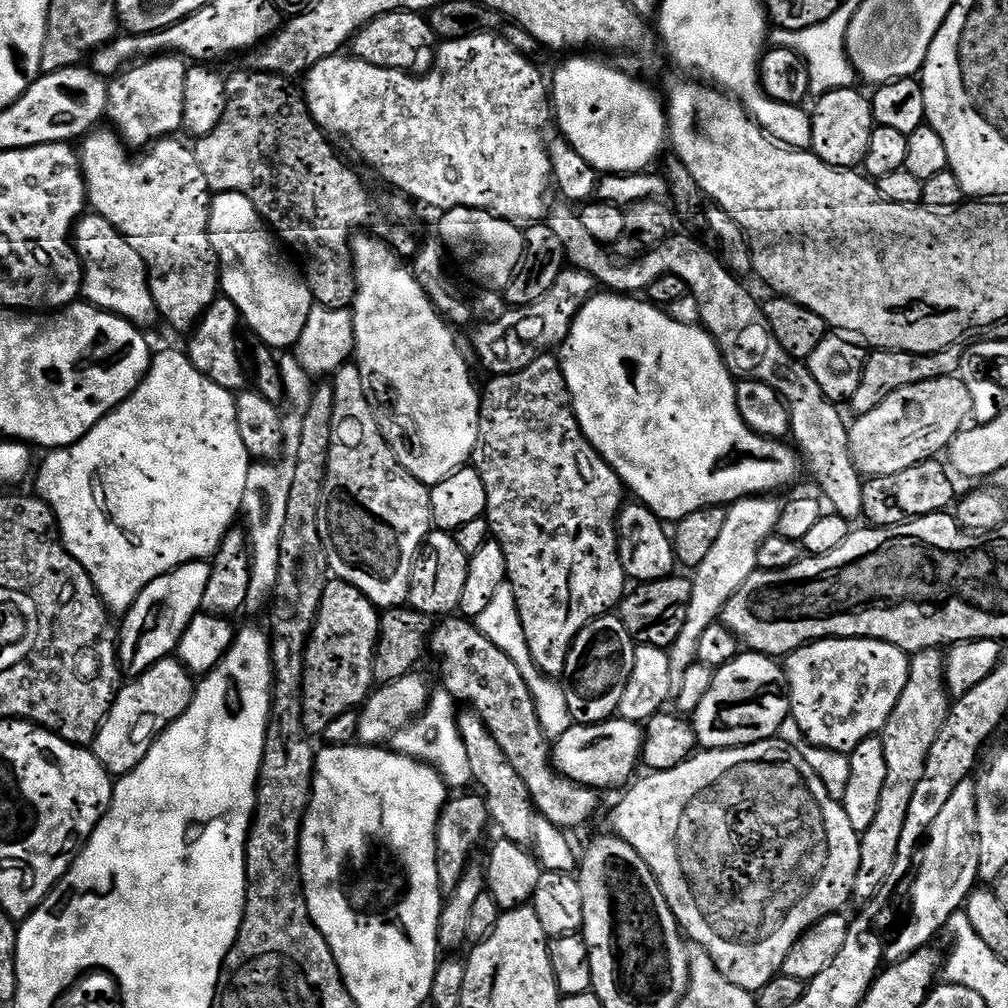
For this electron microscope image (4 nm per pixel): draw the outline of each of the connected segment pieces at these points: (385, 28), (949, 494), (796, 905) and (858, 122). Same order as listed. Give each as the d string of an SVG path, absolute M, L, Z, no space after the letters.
M391 12L374 18L357 32L350 41L351 55L379 68L393 68L409 74L427 74L432 71L434 49L438 38L428 25L427 15L418 12Z
M936 458L923 460L910 466L910 470L898 470L898 474L886 474L865 479L862 490L863 519L869 525L878 528L893 528L896 524L917 520L919 516L951 509L957 499L956 488L952 485L954 476L943 463L940 465L940 462Z
M782 739L763 740L757 744L747 744L741 748L714 748L700 750L688 757L674 770L665 772L648 772L640 781L627 789L628 793L620 800L620 805L612 812L611 831L621 836L650 866L670 910L680 923L683 935L697 948L704 948L710 958L714 958L714 966L734 982L734 986L742 986L742 990L753 994L760 992L766 982L770 982L783 969L786 954L794 946L794 942L811 926L817 924L823 916L830 916L841 911L847 900L853 899L854 878L858 874L860 861L861 833L850 826L850 818L846 818L843 803L835 800L822 786L822 778L810 770L806 758L802 758L799 747L787 744Z
M859 87L843 88L833 92L823 93L816 104L816 109L811 109L812 118L812 146L810 151L822 162L826 162L835 168L847 168L856 170L863 165L866 158L866 150L870 150L870 134L874 127L872 119L872 101L867 95L860 93Z

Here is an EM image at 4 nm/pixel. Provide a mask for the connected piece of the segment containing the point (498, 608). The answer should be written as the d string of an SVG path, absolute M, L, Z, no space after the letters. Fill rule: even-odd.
M505 582L502 586L498 586L498 591L495 592L494 599L490 601L490 606L486 606L486 610L482 610L478 620L486 629L489 638L497 641L502 651L516 663L518 670L523 672L526 686L530 686L530 694L536 703L544 735L548 737L549 741L555 742L573 726L570 706L564 693L563 683L559 679L544 675L530 654L530 646L526 642L526 634L522 630L522 618L518 618L518 606L511 584Z

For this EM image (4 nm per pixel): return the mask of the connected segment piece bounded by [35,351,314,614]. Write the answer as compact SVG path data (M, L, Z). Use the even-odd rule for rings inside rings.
M157 351L152 358L152 364L148 367L148 373L144 375L144 380L141 382L126 399L119 404L118 407L110 414L106 414L103 416L98 423L91 430L86 433L85 436L77 444L71 444L69 448L57 448L55 450L49 451L47 453L48 456L44 460L44 465L39 468L38 471L35 473L36 476L36 488L35 491L38 493L39 499L46 501L46 503L50 506L50 510L56 516L56 525L60 527L60 538L63 540L64 545L66 546L66 550L73 556L79 564L83 566L86 570L86 574L90 574L90 578L94 582L94 586L98 590L98 594L100 595L100 599L104 602L104 607L108 609L109 613L112 614L123 614L129 612L129 610L134 606L134 602L138 598L138 594L142 594L142 590L146 587L150 582L154 582L154 578L158 578L159 576L165 576L168 572L172 572L175 568L181 568L184 564L189 564L190 562L194 562L195 560L203 560L207 561L209 558L215 556L218 549L220 549L220 543L224 541L224 535L227 534L229 528L233 527L237 523L236 515L240 512L240 507L244 512L244 526L248 533L248 540L249 540L249 547L252 549L252 570L251 570L251 578L250 578L250 587L247 591L247 598L246 602L244 603L244 608L247 611L252 612L260 612L269 607L271 594L273 589L276 587L277 578L278 578L278 558L280 557L280 546L281 546L281 536L282 536L282 529L283 524L286 523L286 515L287 515L287 499L290 498L290 487L291 483L294 482L294 473L295 467L297 465L297 458L298 458L298 449L299 449L299 439L302 436L302 423L305 417L306 411L310 408L310 398L312 397L314 391L314 380L313 377L309 375L306 370L303 370L301 364L295 358L295 355L286 354L283 355L279 359L279 366L280 366L280 373L282 374L283 386L284 386L284 394L285 394L285 401L290 405L291 403L294 404L294 408L288 413L286 412L282 417L281 420L283 422L283 434L284 434L284 449L281 452L280 457L275 461L267 461L267 462L256 462L250 465L250 457L248 451L246 450L246 442L242 442L242 434L238 434L238 414L236 413L236 396L233 395L231 392L227 392L226 390L222 390L222 386L218 386L215 382L209 377L204 376L199 370L196 369L195 366L192 365L190 362L190 358L187 354L183 351L180 352L159 352Z

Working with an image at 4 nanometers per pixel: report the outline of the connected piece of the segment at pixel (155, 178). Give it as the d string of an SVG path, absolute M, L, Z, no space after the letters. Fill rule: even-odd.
M100 131L89 132L78 148L80 169L84 172L84 184L88 188L87 203L95 215L113 224L128 239L128 245L138 250L144 259L157 313L163 319L165 316L183 334L191 333L221 291L220 266L208 233L213 193L206 182L206 174L202 174L202 166L198 166L195 151L189 145L187 148L179 144L179 139L158 140L147 149L144 155L148 156L141 160L128 160L129 153L122 147L121 141L111 131Z

